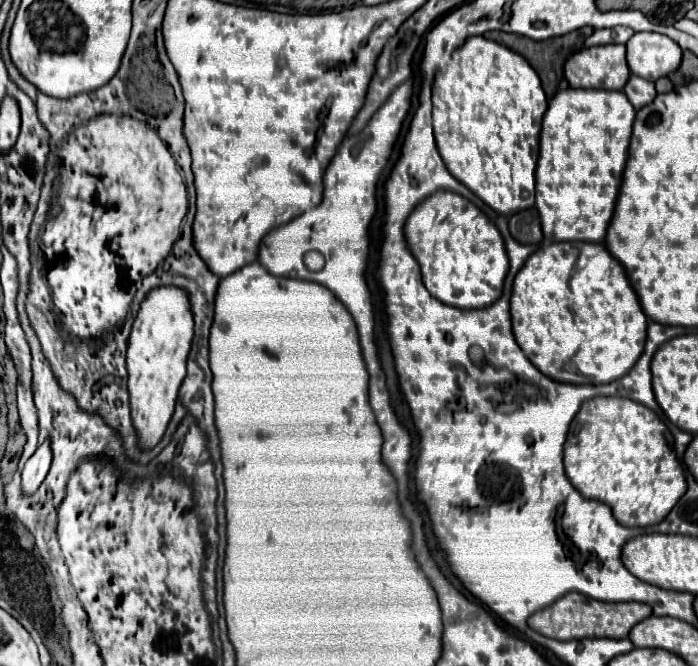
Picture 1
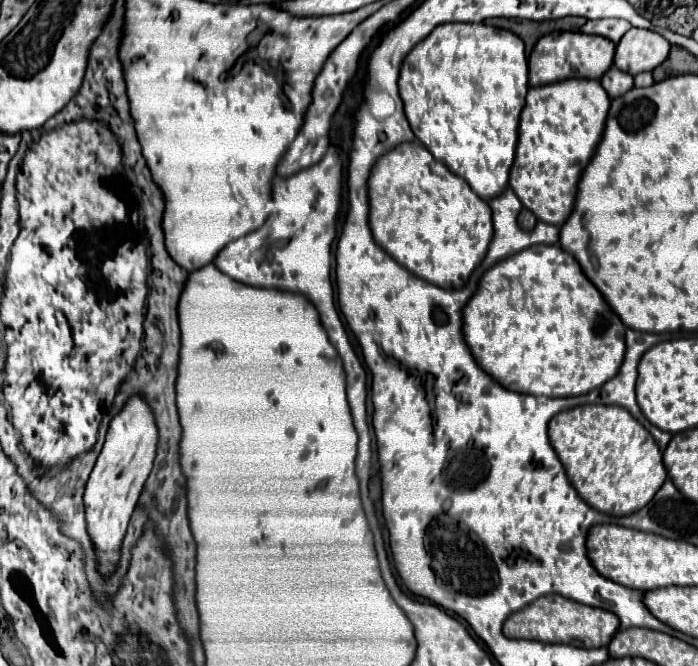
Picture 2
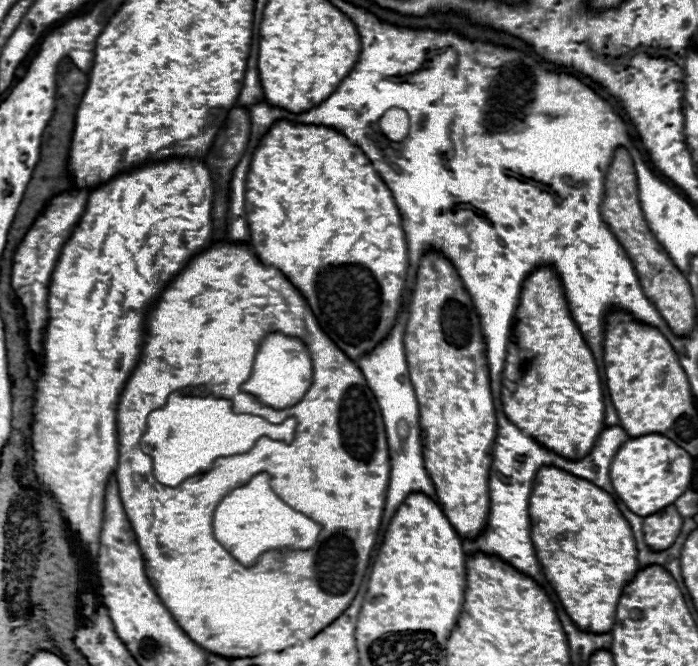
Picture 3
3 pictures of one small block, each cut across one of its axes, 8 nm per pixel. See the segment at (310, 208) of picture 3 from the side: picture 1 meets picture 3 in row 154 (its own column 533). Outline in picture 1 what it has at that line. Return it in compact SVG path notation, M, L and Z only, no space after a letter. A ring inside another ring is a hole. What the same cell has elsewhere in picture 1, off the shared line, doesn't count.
M552 242L538 248L514 278L512 296L512 334L528 360L548 378L566 384L608 384L630 372L646 344L648 318L640 312L626 272L604 244L594 242Z

